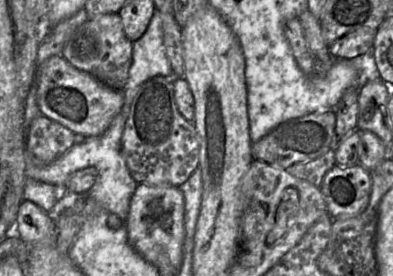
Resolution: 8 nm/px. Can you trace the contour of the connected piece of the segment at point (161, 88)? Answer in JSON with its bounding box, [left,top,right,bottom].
[122,76,199,187]

